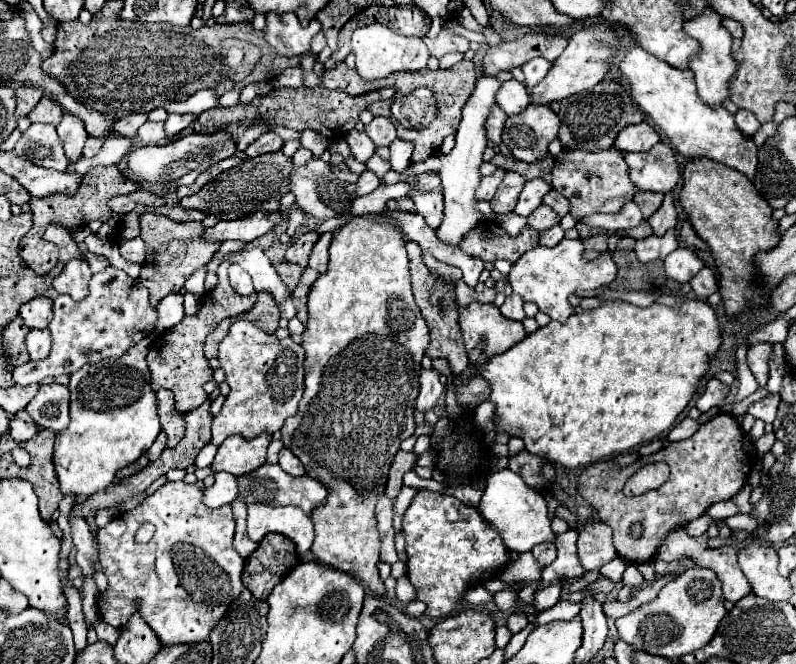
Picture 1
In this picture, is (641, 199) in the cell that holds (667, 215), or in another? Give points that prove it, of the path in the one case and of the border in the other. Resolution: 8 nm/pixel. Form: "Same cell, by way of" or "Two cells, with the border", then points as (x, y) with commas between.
Two cells, with the border (648, 220), (660, 208), (660, 205), (662, 205), (665, 194)

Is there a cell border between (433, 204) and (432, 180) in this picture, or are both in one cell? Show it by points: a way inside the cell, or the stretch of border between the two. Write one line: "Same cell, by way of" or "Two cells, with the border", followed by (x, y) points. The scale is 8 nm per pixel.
Two cells, with the border (418, 176), (418, 189), (421, 190), (421, 192), (432, 192), (440, 189)

